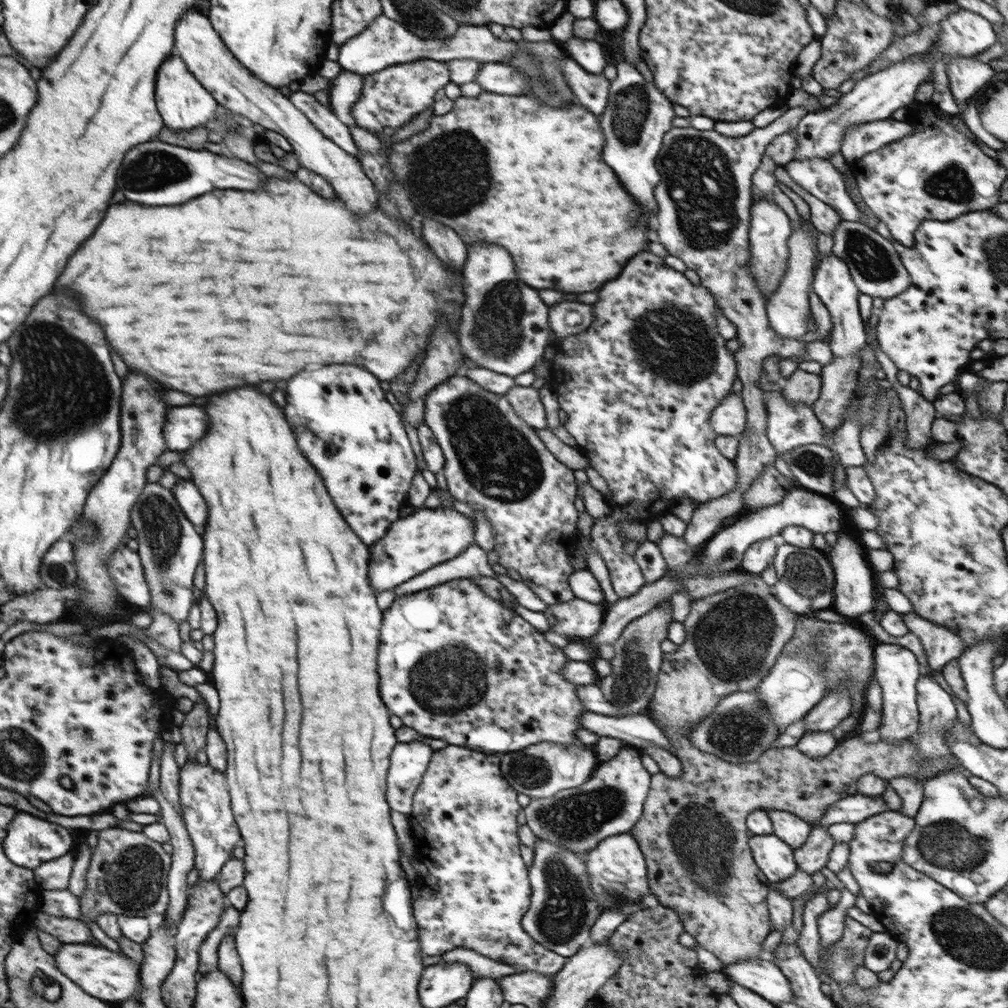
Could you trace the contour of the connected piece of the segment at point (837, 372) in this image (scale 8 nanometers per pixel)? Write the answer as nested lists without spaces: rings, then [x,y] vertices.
[[[834,254],[822,258],[813,276],[812,287],[826,305],[831,318],[832,328],[827,342],[833,353],[833,361],[822,366],[821,393],[818,400],[811,404],[811,408],[825,430],[833,432],[843,424],[845,408],[856,395],[857,382],[859,382],[857,375],[862,361],[859,359],[858,351],[867,346],[864,322],[858,311],[858,296],[861,292],[854,283],[846,262]]]

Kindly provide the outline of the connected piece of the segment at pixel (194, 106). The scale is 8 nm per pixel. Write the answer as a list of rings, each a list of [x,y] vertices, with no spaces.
[[[177,54],[168,55],[157,70],[155,86],[156,106],[171,131],[189,131],[215,118],[219,108],[217,100],[190,72],[185,60]]]

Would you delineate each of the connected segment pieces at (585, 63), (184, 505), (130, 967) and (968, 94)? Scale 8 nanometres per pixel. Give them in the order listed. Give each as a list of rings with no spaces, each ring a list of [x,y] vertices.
[[[572,38],[560,42],[565,54],[573,58],[582,68],[590,74],[603,74],[606,60],[600,43],[586,38]]]
[[[179,479],[171,491],[186,518],[202,530],[208,518],[208,507],[198,488],[189,480]]]
[[[63,943],[54,957],[56,957],[59,968],[62,968],[62,972],[66,972],[66,976],[70,980],[74,980],[86,994],[107,1003],[121,1004],[126,999],[136,998],[144,988],[140,976],[141,966],[125,953],[116,953],[106,947],[94,946],[93,944]]]
[[[956,55],[946,59],[948,64],[946,74],[949,80],[949,88],[961,110],[966,103],[972,102],[976,92],[981,91],[982,87],[990,82],[995,71],[988,63],[982,63],[975,57]]]

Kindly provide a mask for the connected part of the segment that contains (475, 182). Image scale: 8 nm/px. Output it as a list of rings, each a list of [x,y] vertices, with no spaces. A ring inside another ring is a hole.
[[[482,92],[476,97],[460,96],[454,103],[452,110],[442,116],[431,115],[428,128],[422,130],[408,139],[394,143],[388,150],[389,164],[395,174],[395,179],[403,182],[410,193],[412,205],[416,210],[432,220],[438,220],[440,224],[450,226],[458,232],[458,236],[464,242],[488,242],[498,244],[506,248],[512,254],[516,272],[520,280],[536,290],[560,290],[560,292],[592,292],[598,290],[604,282],[614,280],[616,274],[620,274],[622,266],[636,256],[642,246],[648,242],[646,230],[632,224],[632,220],[638,216],[636,202],[632,196],[622,188],[616,174],[604,164],[602,160],[602,146],[604,146],[604,134],[600,130],[600,124],[592,112],[588,112],[584,106],[566,106],[566,108],[548,108],[540,104],[537,98],[526,95],[494,94],[493,92]]]

